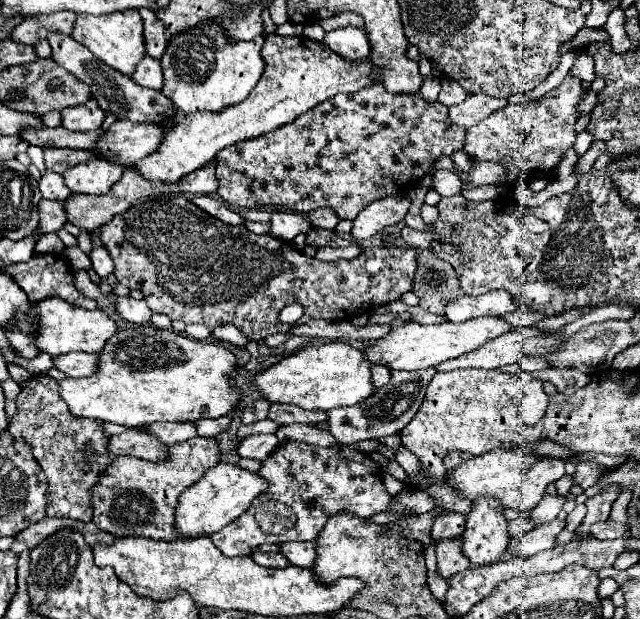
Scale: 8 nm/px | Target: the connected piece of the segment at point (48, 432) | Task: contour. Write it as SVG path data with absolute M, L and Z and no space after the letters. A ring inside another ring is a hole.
M49 375L31 377L25 385L21 385L21 393L15 403L17 415L9 421L7 431L15 439L25 439L25 443L29 443L33 457L49 479L47 517L91 521L91 491L97 485L97 479L105 475L105 467L109 467L115 459L115 455L105 451L109 435L105 433L103 423L69 415L69 407L65 407L65 401L57 391L57 381Z

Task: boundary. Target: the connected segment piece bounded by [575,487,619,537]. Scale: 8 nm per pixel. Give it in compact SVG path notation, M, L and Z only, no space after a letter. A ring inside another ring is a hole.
M609 487L605 493L599 493L595 497L589 497L585 505L589 505L589 513L585 515L585 519L581 521L581 525L577 527L577 535L579 537L587 537L591 535L591 525L595 525L597 521L605 521L609 517L611 511L611 503L617 499L619 489L617 487Z

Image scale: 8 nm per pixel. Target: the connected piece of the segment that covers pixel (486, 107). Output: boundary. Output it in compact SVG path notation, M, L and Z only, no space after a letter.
M467 95L467 99L459 105L449 107L449 119L461 127L475 125L481 117L487 117L489 113L503 107L505 99L495 99L489 95Z

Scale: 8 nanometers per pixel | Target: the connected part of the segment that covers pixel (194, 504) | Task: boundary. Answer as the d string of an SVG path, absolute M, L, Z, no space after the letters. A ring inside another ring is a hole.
M219 463L211 467L197 483L193 483L189 489L181 493L179 505L177 505L177 531L187 537L199 537L201 533L215 533L223 529L227 523L237 519L241 513L245 513L251 505L251 501L265 491L267 483L257 473L245 471L239 465L231 463Z

